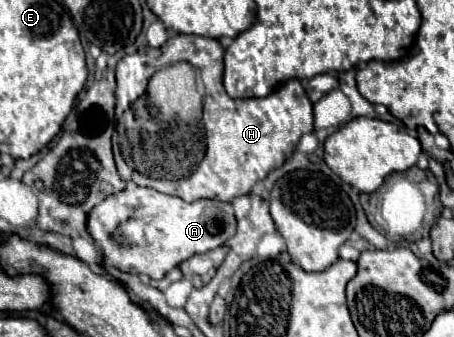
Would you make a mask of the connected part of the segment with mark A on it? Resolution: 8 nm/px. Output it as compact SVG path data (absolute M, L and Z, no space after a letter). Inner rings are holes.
M128 181L124 191L106 197L90 211L88 231L96 245L100 245L104 259L116 269L126 273L144 273L150 279L162 279L170 269L178 267L188 257L224 245L236 233L236 219L230 203L222 205L214 199L186 203L180 197L164 195L148 187L138 187L133 181ZM114 231L120 243L112 237Z

